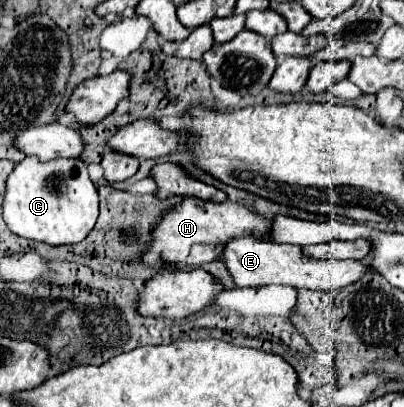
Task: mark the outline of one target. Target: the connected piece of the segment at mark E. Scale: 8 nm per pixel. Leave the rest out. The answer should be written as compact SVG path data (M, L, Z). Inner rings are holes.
M253 237L231 239L225 243L221 261L225 263L229 275L233 277L235 287L261 287L261 285L291 285L305 287L317 291L341 289L349 283L355 283L363 273L365 265L361 261L319 261L301 255L301 247L297 245L281 245L281 243L265 243Z

